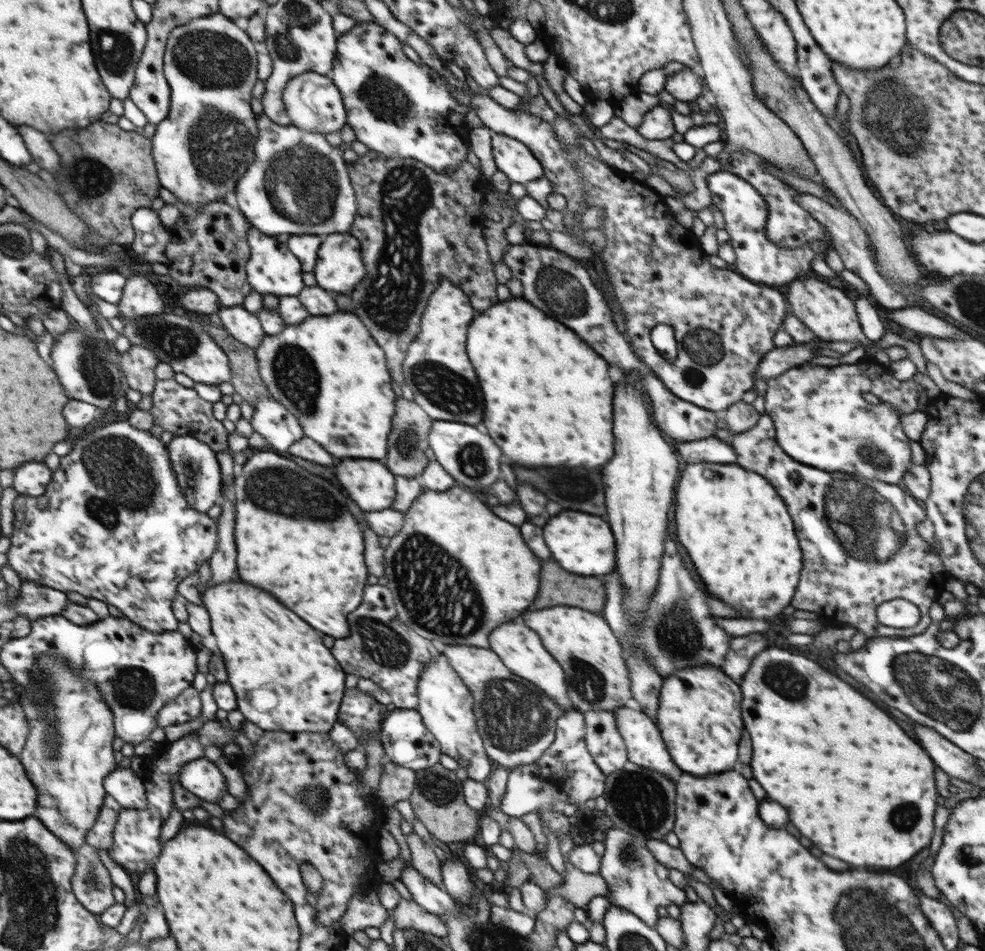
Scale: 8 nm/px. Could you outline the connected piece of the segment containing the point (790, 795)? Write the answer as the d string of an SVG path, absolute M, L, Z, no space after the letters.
M770 648L764 650L760 654L754 656L748 674L742 678L742 718L744 718L744 726L752 736L752 746L754 746L754 756L752 756L752 772L754 778L762 784L762 788L768 792L768 798L782 804L792 820L792 824L808 838L812 840L824 854L830 854L834 858L840 858L852 866L876 866L876 868L898 868L904 862L912 860L918 852L926 846L929 846L934 834L934 818L938 815L938 805L936 799L940 798L936 793L936 781L934 779L934 762L878 706L874 706L868 698L864 698L862 694L858 694L852 686L848 686L846 682L842 682L838 676L834 676L832 672L824 670L820 664L816 664L814 660L806 658L806 656L798 656L792 654L788 650L782 648Z

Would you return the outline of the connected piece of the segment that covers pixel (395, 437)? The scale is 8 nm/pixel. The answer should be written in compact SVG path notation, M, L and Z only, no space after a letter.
M404 397L396 399L396 410L392 417L392 430L388 437L387 455L384 458L386 468L394 476L415 478L424 472L429 463L424 451L429 447L429 432L432 421L416 402L404 399Z

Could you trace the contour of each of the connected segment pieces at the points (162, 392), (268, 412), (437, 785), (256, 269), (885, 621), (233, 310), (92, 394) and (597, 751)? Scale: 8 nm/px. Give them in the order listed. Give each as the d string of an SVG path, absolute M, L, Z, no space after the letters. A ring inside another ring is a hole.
M158 379L155 389L151 392L152 407L155 424L162 426L164 431L173 432L175 436L193 435L197 439L210 445L214 452L228 450L228 431L221 421L213 415L213 403L198 396L195 388L187 388L172 379Z
M259 395L250 421L253 429L269 442L269 450L281 453L304 437L300 421L272 397Z
M436 763L430 768L416 771L414 790L409 796L414 817L422 822L430 834L434 834L442 842L465 842L474 838L479 828L481 812L467 805L462 790L462 781L455 771Z
M250 226L246 242L251 248L251 255L246 264L246 276L250 286L262 295L273 294L277 297L298 296L303 289L301 263L290 252L287 245L280 244L276 238L266 236Z
M904 599L883 602L877 608L878 622L884 626L898 629L911 629L921 619L919 608Z
M243 305L221 307L215 318L234 340L247 348L256 349L266 336L257 313L250 313Z
M73 326L68 332L60 334L53 346L52 366L58 370L58 378L62 378L62 386L66 386L66 394L70 394L70 398L90 402L102 409L108 408L123 393L123 374L111 359L112 346L90 336L80 326Z
M612 711L582 713L585 723L586 750L606 775L627 769L627 749L617 729L617 716Z

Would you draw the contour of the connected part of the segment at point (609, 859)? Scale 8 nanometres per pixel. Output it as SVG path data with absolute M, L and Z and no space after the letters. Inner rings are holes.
M613 827L606 831L605 851L601 858L599 875L608 883L611 904L625 908L635 914L644 924L655 928L658 922L658 908L688 903L686 893L676 887L668 878L668 867L660 864L646 846L647 838L630 834Z

